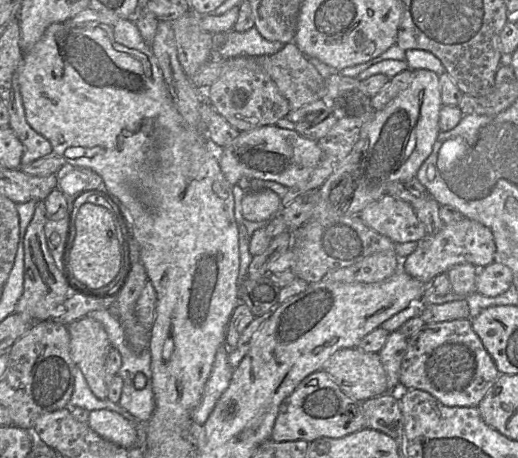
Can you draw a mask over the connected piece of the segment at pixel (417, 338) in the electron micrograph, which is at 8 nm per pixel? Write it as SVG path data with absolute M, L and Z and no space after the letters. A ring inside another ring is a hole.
M471 319L425 323L408 338L403 357L400 389L423 390L448 407L476 407L494 385L500 373L472 328Z

